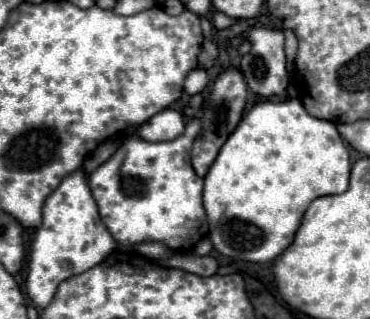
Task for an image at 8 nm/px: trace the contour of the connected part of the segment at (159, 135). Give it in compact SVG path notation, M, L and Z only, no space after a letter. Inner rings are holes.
M164 109L156 113L148 123L134 129L134 135L140 135L148 141L172 141L184 133L184 119L174 109Z

